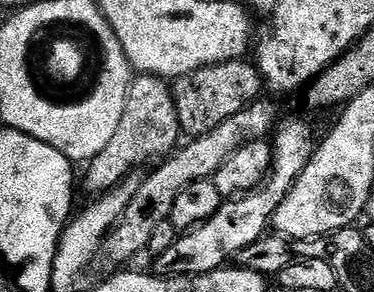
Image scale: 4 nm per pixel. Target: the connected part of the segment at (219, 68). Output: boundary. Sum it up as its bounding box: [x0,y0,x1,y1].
[171,59,263,139]

